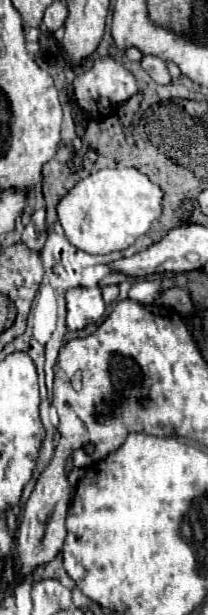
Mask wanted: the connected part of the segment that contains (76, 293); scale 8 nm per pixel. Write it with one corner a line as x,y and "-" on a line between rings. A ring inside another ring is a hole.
74,287
66,293
68,303
68,329
78,331
90,323
98,323
106,311
100,287

